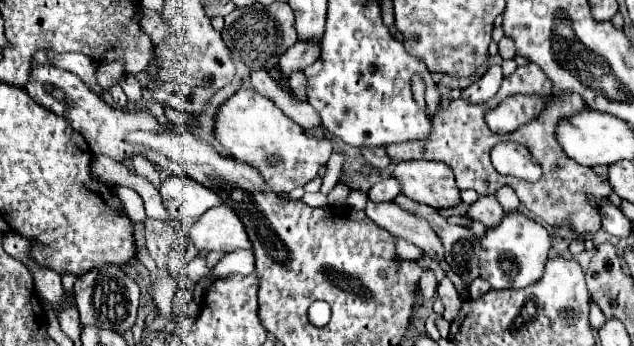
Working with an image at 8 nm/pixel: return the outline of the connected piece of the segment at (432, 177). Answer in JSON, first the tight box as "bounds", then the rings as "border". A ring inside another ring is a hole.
{"bounds":[394,160,462,210],"border":[[[408,160],[396,164],[394,178],[398,178],[404,196],[436,210],[448,210],[462,202],[454,172],[444,162]]]}

